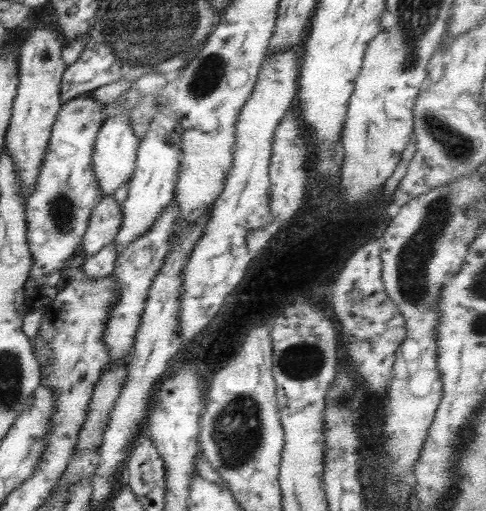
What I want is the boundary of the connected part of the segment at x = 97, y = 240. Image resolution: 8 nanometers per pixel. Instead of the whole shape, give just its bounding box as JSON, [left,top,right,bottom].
[81,193,122,257]

